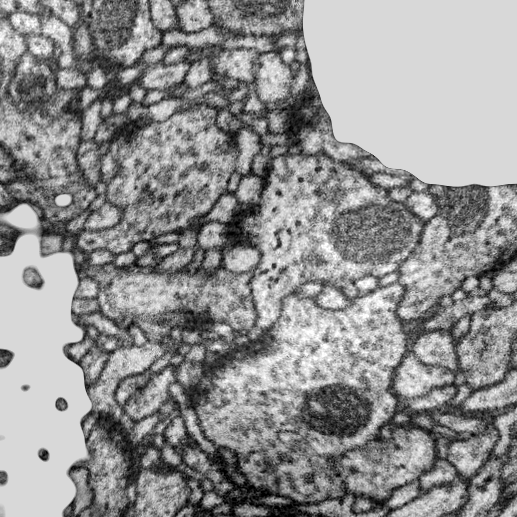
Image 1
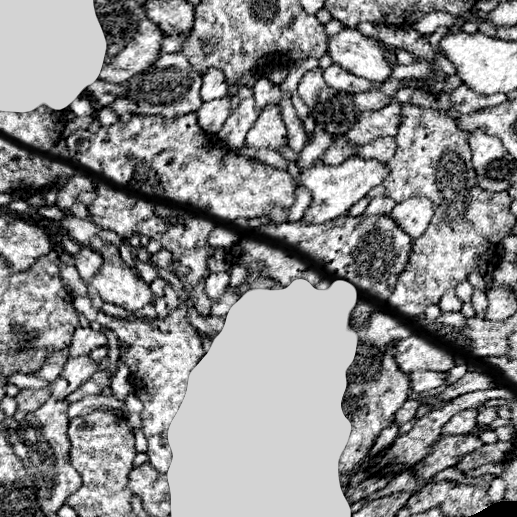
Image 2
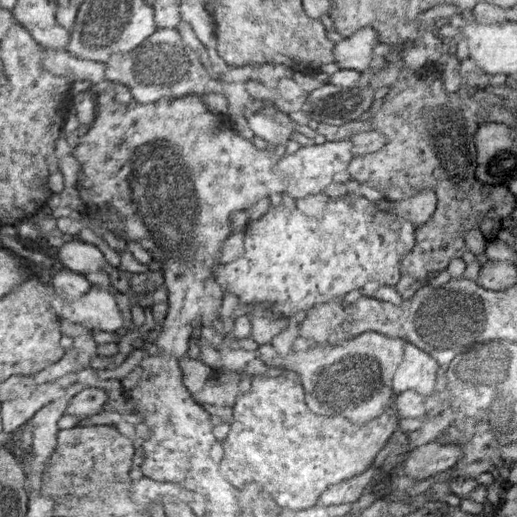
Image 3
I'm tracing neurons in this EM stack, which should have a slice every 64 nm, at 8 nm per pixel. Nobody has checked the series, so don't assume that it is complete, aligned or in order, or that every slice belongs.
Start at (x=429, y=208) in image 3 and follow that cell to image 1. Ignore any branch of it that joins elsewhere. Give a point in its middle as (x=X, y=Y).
(x=425, y=207)

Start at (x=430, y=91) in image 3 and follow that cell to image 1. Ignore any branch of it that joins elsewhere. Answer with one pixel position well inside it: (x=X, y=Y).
(x=482, y=230)

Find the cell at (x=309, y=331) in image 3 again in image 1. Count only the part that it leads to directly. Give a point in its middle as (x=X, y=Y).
(x=331, y=298)

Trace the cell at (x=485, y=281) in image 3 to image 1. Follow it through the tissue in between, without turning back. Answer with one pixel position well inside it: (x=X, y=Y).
(x=509, y=282)

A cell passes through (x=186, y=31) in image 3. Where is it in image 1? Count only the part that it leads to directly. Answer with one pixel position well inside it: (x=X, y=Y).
(x=200, y=72)

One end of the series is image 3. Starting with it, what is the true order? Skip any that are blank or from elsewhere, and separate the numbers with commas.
3, 2, 1

